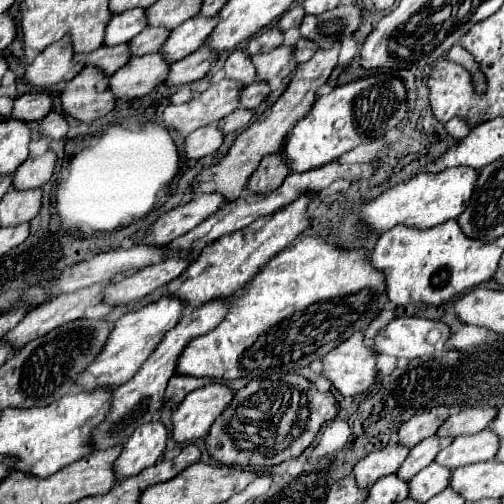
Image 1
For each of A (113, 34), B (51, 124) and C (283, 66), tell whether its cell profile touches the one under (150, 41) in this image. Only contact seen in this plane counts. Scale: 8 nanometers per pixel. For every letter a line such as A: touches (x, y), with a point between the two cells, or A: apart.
A: touches (138, 33)
B: apart
C: apart

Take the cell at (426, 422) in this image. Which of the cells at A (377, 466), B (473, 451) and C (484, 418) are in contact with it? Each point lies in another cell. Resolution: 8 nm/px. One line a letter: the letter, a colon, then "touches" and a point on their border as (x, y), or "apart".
A: touches (403, 444)
B: apart
C: touches (444, 422)

